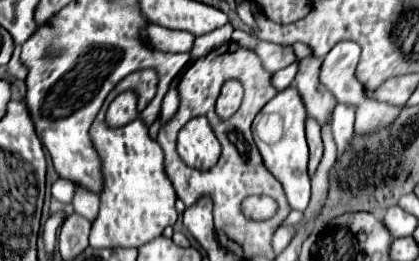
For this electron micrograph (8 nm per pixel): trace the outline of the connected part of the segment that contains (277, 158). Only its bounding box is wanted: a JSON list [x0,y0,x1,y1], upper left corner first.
[257,87,311,211]

